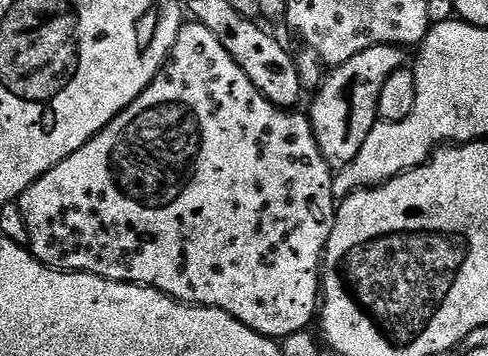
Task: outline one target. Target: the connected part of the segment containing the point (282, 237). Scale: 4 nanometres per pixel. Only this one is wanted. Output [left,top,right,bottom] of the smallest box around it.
[16,20,336,339]

